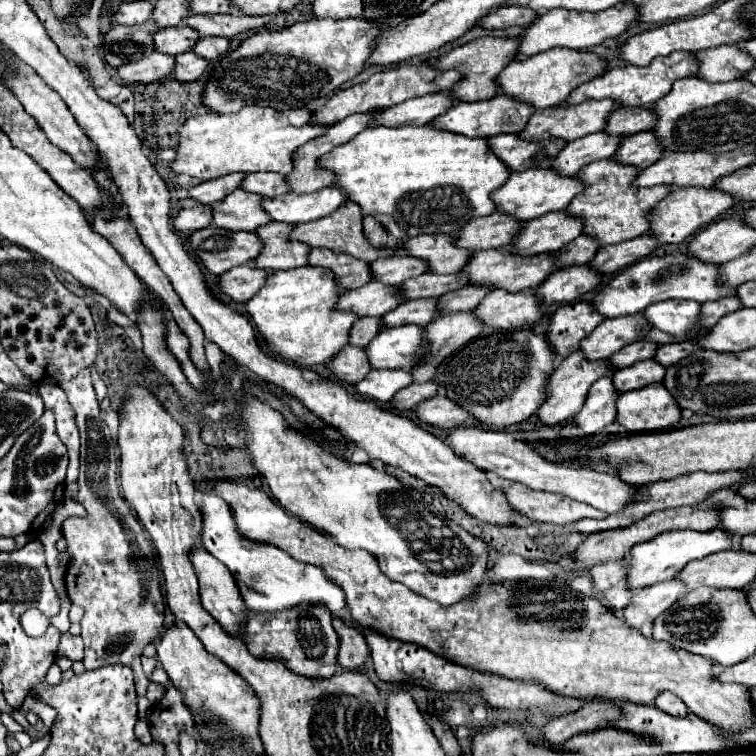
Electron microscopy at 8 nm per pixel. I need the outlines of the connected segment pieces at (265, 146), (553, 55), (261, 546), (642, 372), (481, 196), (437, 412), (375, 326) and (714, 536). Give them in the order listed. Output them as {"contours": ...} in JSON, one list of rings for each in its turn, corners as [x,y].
{"contours":[[[[243,107],[235,115],[197,115],[189,117],[185,125],[179,129],[179,149],[173,161],[175,173],[185,173],[197,177],[199,181],[211,181],[225,177],[229,173],[245,171],[277,171],[289,175],[295,167],[293,157],[295,151],[329,131],[331,125],[313,123],[313,111],[307,107],[289,107],[289,109],[273,109],[273,107]]],[[[549,49],[545,53],[537,53],[527,59],[519,59],[509,63],[505,71],[501,71],[501,93],[511,97],[519,97],[521,101],[529,101],[535,107],[555,107],[561,105],[573,89],[579,85],[599,77],[609,69],[609,63],[591,51],[575,51],[575,49]]],[[[203,495],[201,517],[203,517],[203,533],[201,533],[203,547],[221,563],[225,563],[225,567],[229,567],[245,599],[247,609],[257,613],[265,611],[271,613],[299,603],[315,603],[315,605],[323,603],[329,607],[333,615],[339,615],[341,609],[345,607],[343,591],[333,581],[329,581],[319,567],[313,567],[309,563],[297,563],[291,555],[287,555],[285,551],[281,551],[271,543],[259,543],[243,537],[237,529],[233,509],[219,495]]],[[[647,359],[647,361],[639,361],[631,367],[619,369],[617,375],[613,375],[613,383],[623,393],[623,391],[641,389],[651,383],[661,383],[665,379],[665,373],[667,373],[665,365],[661,365],[655,359]]],[[[431,123],[413,127],[369,127],[369,131],[361,131],[353,141],[337,147],[337,151],[323,155],[321,165],[337,173],[335,185],[349,191],[349,199],[361,205],[363,215],[375,215],[395,239],[409,239],[423,233],[459,233],[471,219],[491,215],[497,209],[491,193],[503,187],[511,175],[511,169],[493,155],[487,137],[471,139],[441,131]]],[[[445,395],[427,399],[425,403],[421,403],[417,407],[417,415],[421,421],[441,427],[441,429],[453,429],[453,427],[463,425],[467,419],[471,419],[469,411],[465,411],[461,405],[457,405]]],[[[361,317],[351,331],[349,337],[349,345],[357,345],[357,347],[365,347],[369,345],[385,327],[381,325],[381,317]]],[[[711,529],[711,531],[665,531],[645,543],[637,543],[637,547],[631,549],[631,561],[629,561],[629,587],[645,587],[653,585],[671,577],[677,577],[681,569],[695,559],[703,559],[711,553],[719,553],[733,547],[733,535],[723,529]]]]}

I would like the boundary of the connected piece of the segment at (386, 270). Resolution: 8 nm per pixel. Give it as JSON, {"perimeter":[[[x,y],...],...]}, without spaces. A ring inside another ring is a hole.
{"perimeter":[[[393,255],[387,259],[373,261],[371,269],[381,283],[401,285],[407,279],[427,273],[429,263],[425,259],[417,259],[417,257],[409,257],[409,255]]]}

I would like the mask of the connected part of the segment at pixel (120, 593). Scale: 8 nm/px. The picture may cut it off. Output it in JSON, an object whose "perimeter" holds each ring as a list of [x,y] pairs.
{"perimeter":[[[91,367],[81,369],[73,379],[61,381],[59,387],[67,393],[69,403],[73,405],[77,413],[77,425],[81,431],[81,473],[79,473],[79,495],[77,501],[83,503],[87,509],[87,517],[69,517],[63,521],[63,535],[67,539],[69,551],[73,555],[65,583],[67,593],[75,605],[81,605],[85,609],[85,615],[81,619],[81,637],[85,641],[85,657],[83,665],[87,671],[107,665],[107,659],[113,659],[113,663],[121,663],[129,667],[135,673],[135,687],[137,697],[145,697],[149,679],[141,669],[141,653],[147,643],[153,643],[163,629],[163,615],[165,615],[165,601],[159,587],[159,569],[153,551],[153,545],[143,533],[143,527],[135,515],[135,511],[127,505],[125,497],[121,495],[119,483],[117,483],[117,461],[119,451],[117,443],[111,437],[111,431],[105,421],[101,421],[101,409],[95,399],[93,383],[91,383]]]}

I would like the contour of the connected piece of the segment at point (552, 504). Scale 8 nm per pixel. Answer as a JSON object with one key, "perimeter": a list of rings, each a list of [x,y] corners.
{"perimeter":[[[513,481],[503,489],[503,493],[515,511],[521,511],[521,515],[527,515],[531,521],[539,523],[553,523],[563,527],[567,523],[575,523],[585,517],[595,519],[607,515],[603,511],[597,511],[595,507],[573,501],[565,495],[535,491]]]}

